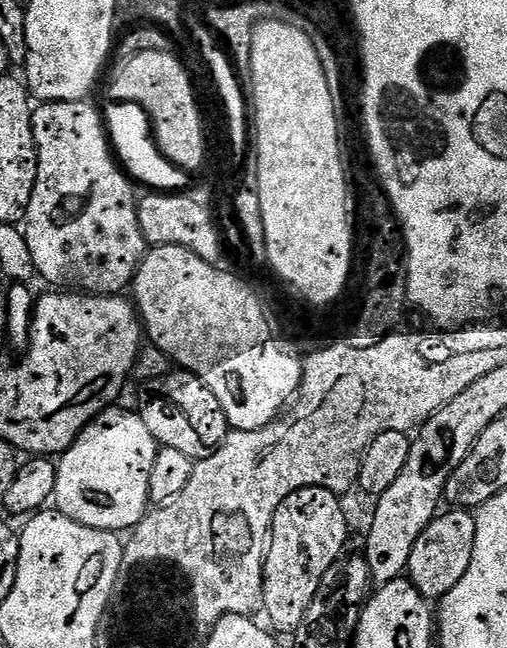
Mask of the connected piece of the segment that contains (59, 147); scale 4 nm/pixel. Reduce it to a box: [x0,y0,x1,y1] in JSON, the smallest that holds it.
[22,100,142,296]

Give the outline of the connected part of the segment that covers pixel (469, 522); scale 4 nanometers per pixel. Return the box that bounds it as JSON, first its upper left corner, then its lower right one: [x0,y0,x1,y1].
[406,510,476,602]

